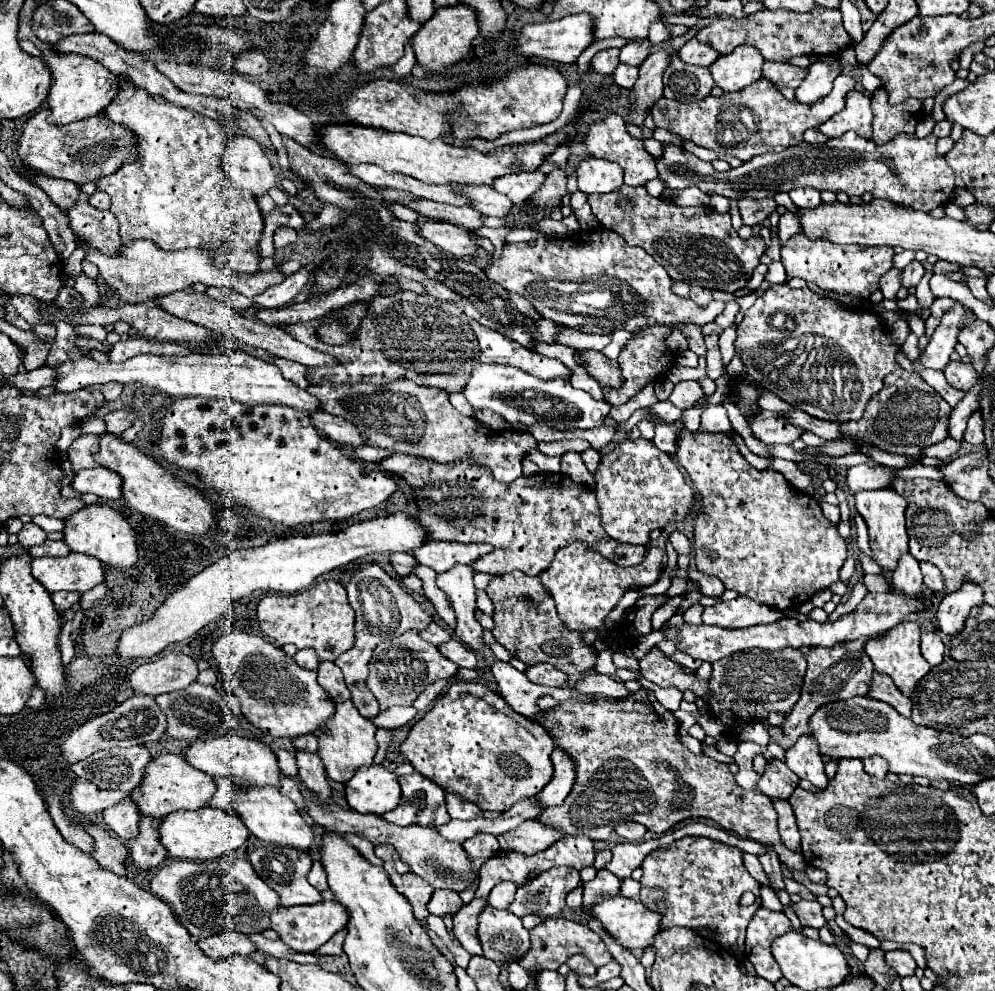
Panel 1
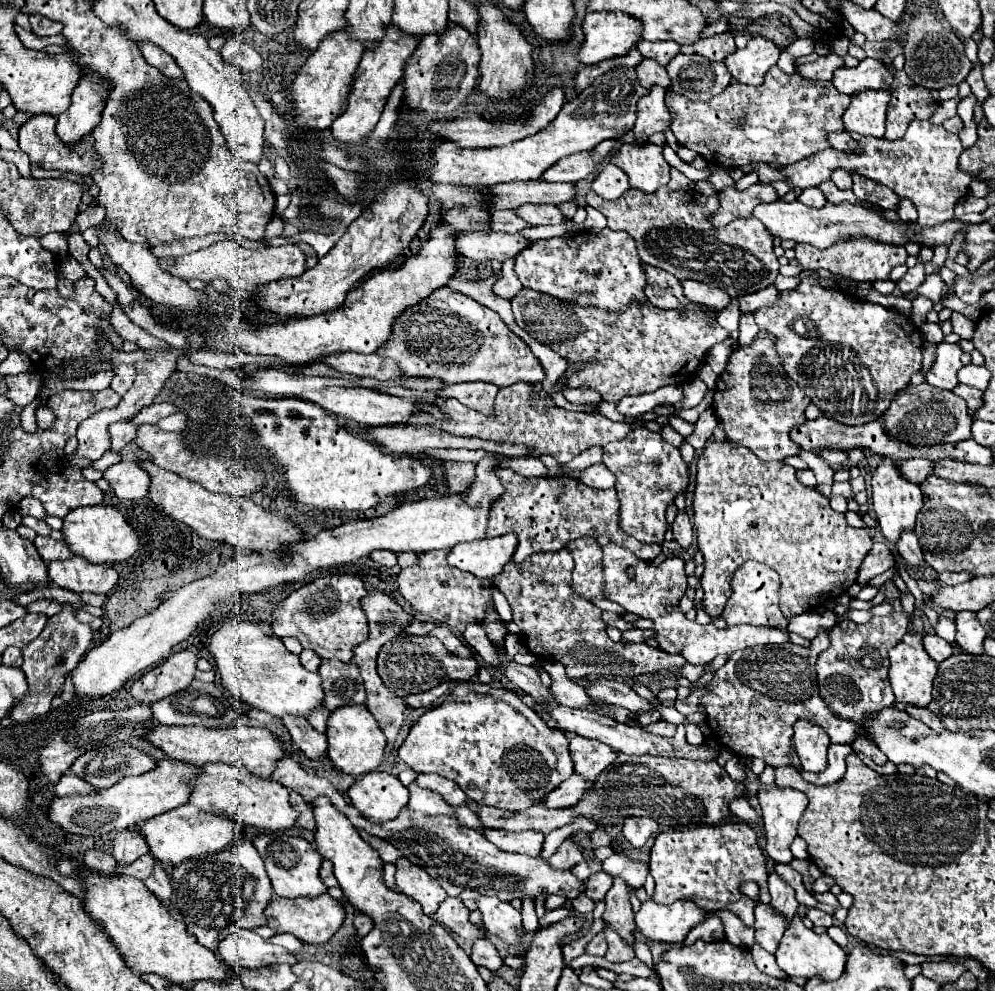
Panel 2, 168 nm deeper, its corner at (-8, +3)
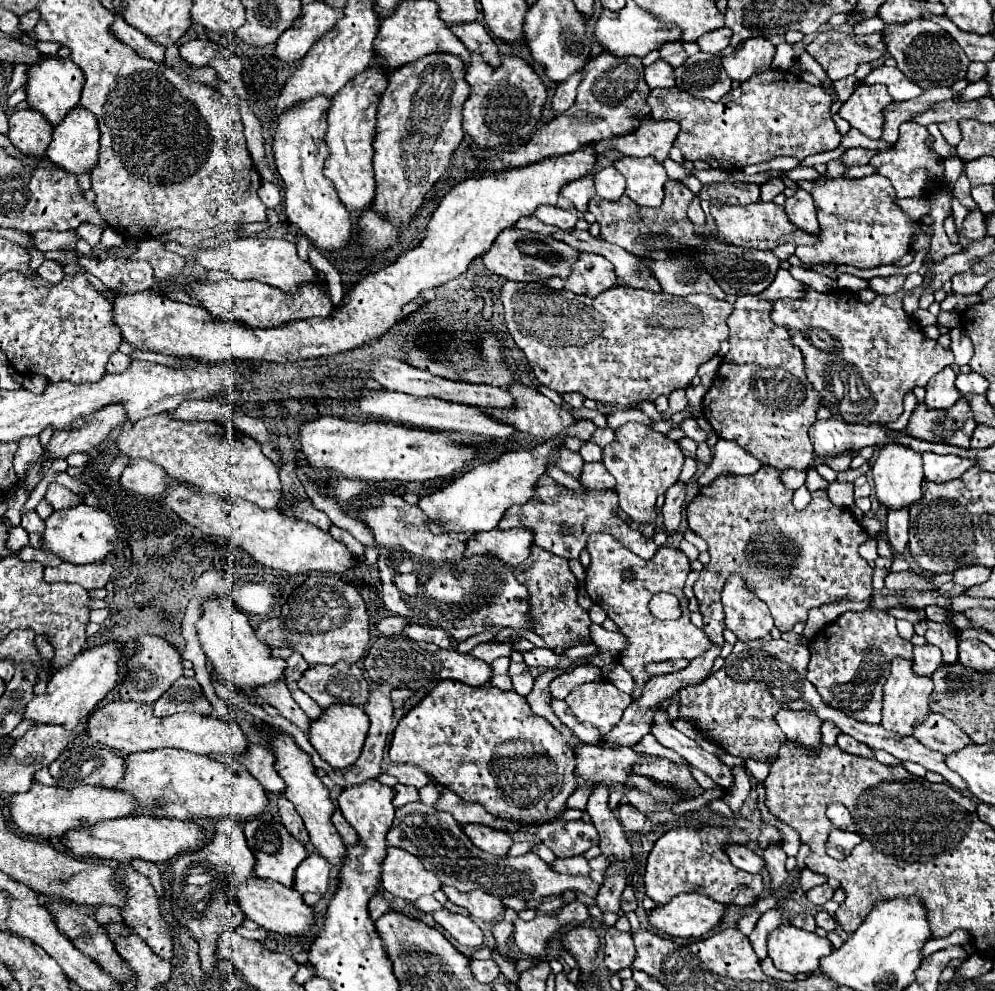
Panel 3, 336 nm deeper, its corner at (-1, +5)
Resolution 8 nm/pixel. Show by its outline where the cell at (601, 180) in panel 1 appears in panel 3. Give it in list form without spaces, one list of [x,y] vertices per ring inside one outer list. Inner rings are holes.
[[[613,166],[601,168],[593,176],[593,180],[595,180],[595,190],[597,190],[599,198],[617,200],[617,198],[621,198],[625,194],[625,180]]]

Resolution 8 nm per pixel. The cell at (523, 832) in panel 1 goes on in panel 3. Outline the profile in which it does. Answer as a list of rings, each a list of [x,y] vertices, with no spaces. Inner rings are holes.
[[[465,824],[463,832],[471,838],[471,842],[483,852],[491,852],[495,856],[505,856],[513,846],[513,838],[509,832],[493,830],[483,824]]]

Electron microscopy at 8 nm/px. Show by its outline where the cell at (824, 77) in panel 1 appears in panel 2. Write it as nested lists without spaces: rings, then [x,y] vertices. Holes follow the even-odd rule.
[[[866,58],[856,68],[842,68],[834,76],[832,84],[842,94],[858,94],[862,90],[892,90],[894,70],[874,58]]]

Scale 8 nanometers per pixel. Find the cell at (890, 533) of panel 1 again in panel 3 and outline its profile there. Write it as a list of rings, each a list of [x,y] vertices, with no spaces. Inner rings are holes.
[[[887,442],[881,450],[877,460],[871,468],[873,482],[875,482],[875,496],[877,500],[887,508],[907,508],[909,504],[917,502],[921,498],[921,482],[923,482],[923,468],[921,468],[921,454],[913,452],[911,448],[905,448],[897,442]]]

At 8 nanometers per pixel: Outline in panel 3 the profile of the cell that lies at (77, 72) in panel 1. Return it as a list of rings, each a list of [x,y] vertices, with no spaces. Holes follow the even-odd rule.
[[[75,106],[53,130],[47,158],[59,168],[81,174],[97,164],[99,128],[95,116],[87,108]]]

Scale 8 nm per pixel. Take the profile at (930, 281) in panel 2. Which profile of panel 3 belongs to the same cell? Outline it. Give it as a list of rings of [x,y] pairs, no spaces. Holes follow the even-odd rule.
[[[805,288],[803,298],[797,300],[777,300],[775,308],[775,324],[781,328],[795,328],[795,332],[803,332],[803,328],[819,328],[819,332],[827,332],[825,340],[819,340],[819,348],[831,348],[831,352],[823,352],[819,360],[819,372],[811,376],[813,388],[821,394],[823,406],[831,410],[835,418],[855,424],[873,424],[873,422],[893,422],[903,412],[903,394],[913,390],[915,386],[925,386],[931,376],[935,376],[941,368],[953,364],[953,352],[941,348],[937,340],[929,340],[919,322],[907,316],[901,308],[903,296],[909,294],[907,290],[891,294],[891,296],[877,296],[873,302],[863,304],[857,294],[831,290],[831,292],[817,292]]]

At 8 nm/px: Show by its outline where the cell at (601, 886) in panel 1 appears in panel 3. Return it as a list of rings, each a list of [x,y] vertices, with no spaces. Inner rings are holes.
[[[571,856],[565,860],[557,860],[553,864],[553,870],[561,872],[561,874],[569,874],[569,876],[587,876],[589,874],[589,866],[583,856]]]

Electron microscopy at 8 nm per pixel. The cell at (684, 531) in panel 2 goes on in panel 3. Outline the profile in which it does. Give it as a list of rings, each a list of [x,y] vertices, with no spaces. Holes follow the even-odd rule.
[[[677,482],[673,484],[667,494],[665,494],[665,504],[661,508],[663,512],[663,526],[667,536],[675,534],[681,524],[681,510],[683,510],[683,500],[685,500],[685,484]]]

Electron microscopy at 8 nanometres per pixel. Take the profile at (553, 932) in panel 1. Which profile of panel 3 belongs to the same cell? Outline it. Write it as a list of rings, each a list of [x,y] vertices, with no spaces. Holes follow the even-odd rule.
[[[615,926],[605,934],[605,966],[611,972],[629,968],[635,958],[635,946],[629,932],[619,932]]]

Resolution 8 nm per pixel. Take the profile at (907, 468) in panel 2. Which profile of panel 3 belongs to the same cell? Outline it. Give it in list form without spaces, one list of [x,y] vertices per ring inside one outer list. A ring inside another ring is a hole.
[[[923,454],[923,472],[925,480],[931,482],[945,482],[951,478],[959,478],[967,468],[971,468],[975,462],[959,456],[939,456],[939,454]]]

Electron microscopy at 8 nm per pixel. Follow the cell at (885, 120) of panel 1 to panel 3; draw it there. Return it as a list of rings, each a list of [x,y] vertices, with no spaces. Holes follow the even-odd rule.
[[[936,86],[925,90],[925,92],[914,99],[905,100],[905,102],[891,102],[885,110],[885,124],[883,124],[883,140],[893,144],[899,138],[899,126],[907,120],[913,120],[915,116],[923,114],[937,102],[943,100],[952,100],[959,96],[958,92],[953,91],[950,87]]]

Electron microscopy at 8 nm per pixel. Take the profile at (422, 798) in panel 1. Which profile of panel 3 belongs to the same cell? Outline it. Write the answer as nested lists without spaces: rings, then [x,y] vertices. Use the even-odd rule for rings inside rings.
[[[397,784],[397,786],[395,786],[395,792],[397,792],[395,798],[393,798],[393,806],[395,806],[395,808],[419,800],[417,788],[411,788],[411,786],[405,786],[405,784]]]

